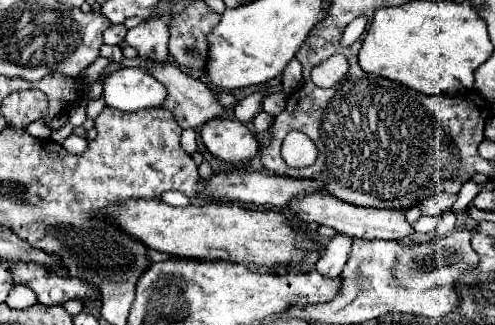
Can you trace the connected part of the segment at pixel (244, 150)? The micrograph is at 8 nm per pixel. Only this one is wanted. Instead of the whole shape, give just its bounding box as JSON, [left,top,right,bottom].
[200,117,258,165]

